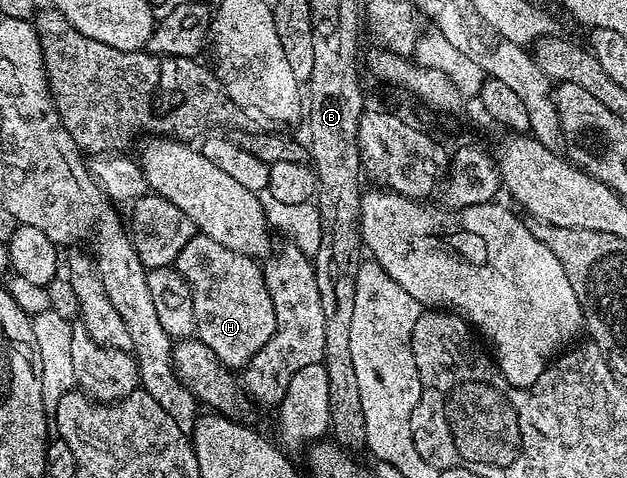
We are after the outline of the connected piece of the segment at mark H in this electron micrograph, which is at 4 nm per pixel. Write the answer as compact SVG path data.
M208 236L189 238L185 250L177 254L174 268L187 280L193 298L195 336L227 368L242 370L273 338L277 318L273 314L273 298L265 286L263 269L258 259L237 254Z

